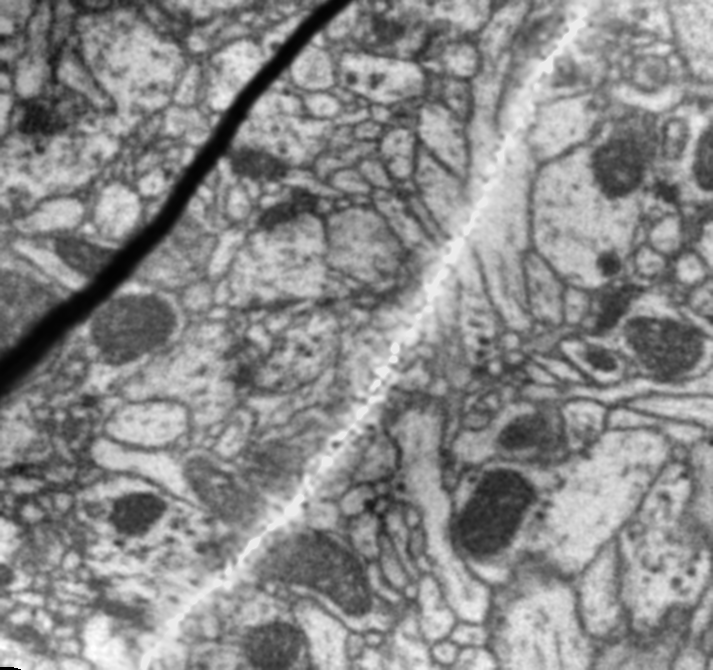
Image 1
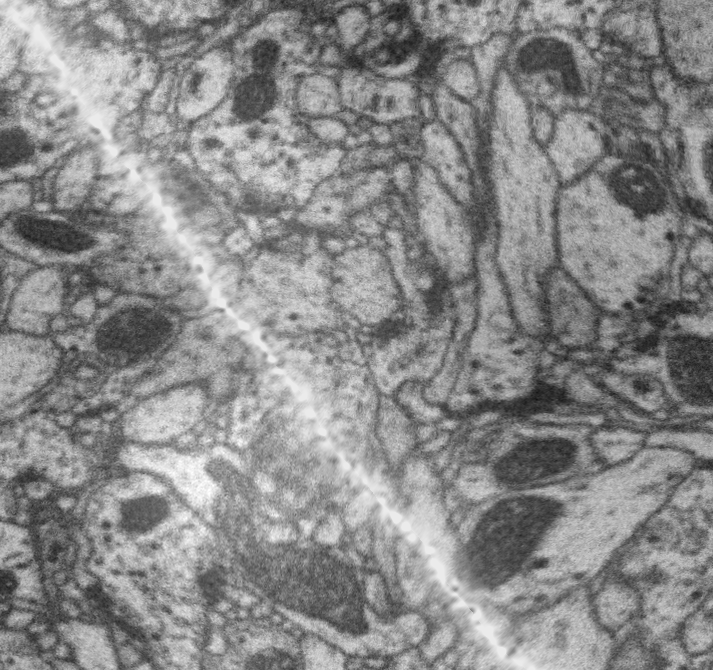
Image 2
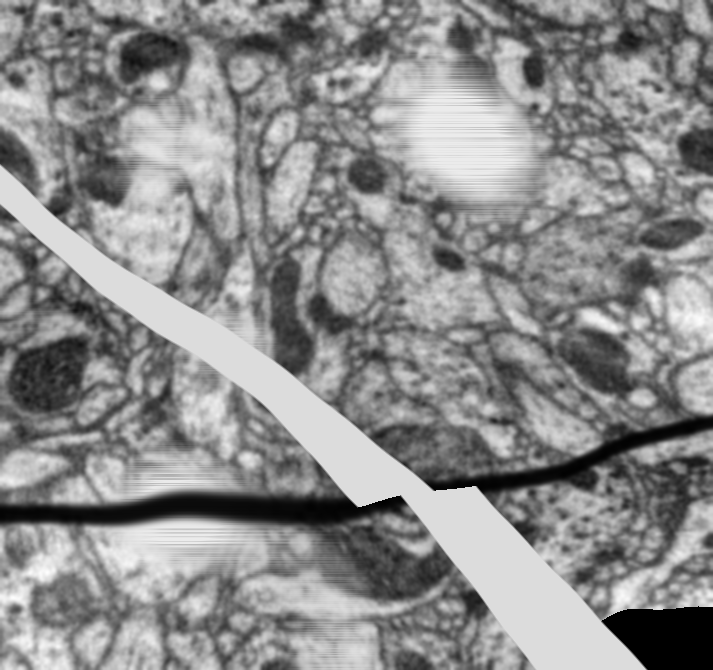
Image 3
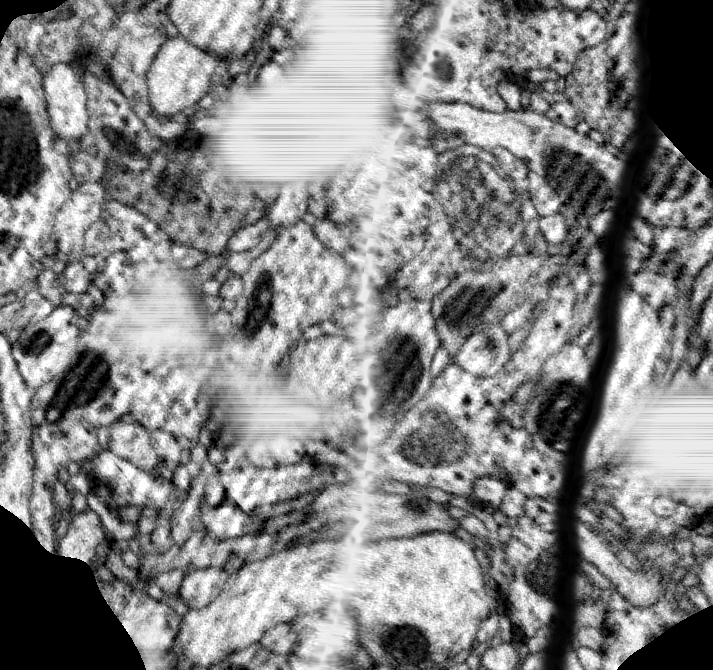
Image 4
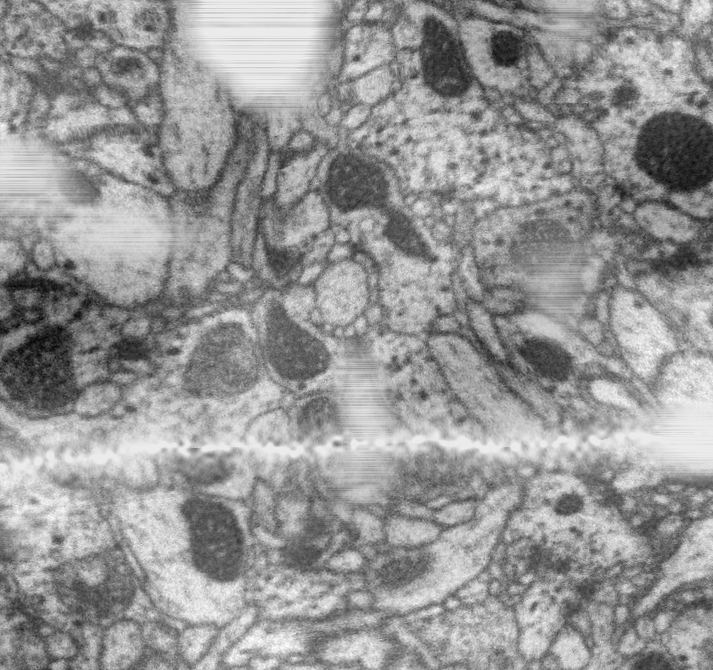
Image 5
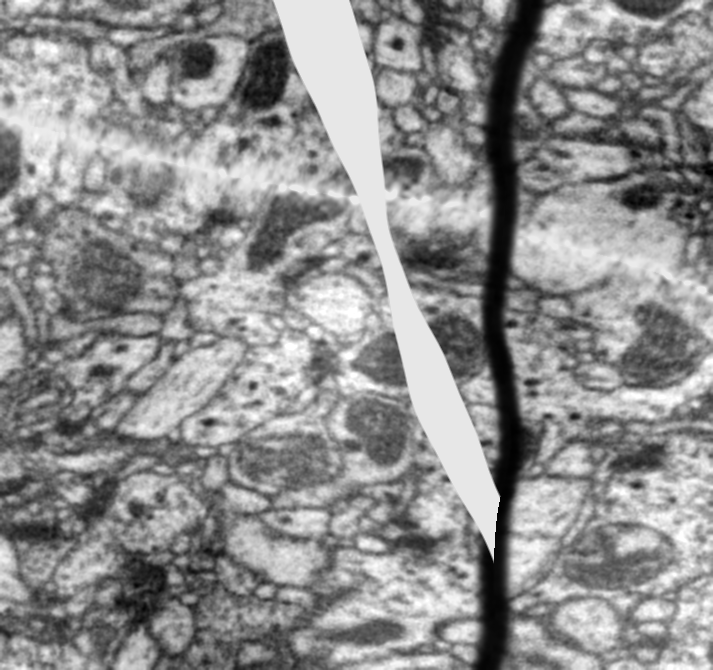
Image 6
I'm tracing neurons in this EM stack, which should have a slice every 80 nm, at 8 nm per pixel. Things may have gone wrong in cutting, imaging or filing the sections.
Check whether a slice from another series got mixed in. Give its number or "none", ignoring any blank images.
none

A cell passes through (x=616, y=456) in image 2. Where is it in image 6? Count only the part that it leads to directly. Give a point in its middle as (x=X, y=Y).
(x=571, y=464)

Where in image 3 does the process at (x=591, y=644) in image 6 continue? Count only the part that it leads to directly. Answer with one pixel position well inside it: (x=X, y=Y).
(x=92, y=640)

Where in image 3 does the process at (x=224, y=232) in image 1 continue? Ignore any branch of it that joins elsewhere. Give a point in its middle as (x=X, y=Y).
(x=516, y=308)

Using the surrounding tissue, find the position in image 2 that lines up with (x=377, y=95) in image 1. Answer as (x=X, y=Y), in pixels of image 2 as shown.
(x=382, y=119)

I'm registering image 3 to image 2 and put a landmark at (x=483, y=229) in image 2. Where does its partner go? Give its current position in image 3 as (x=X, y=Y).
(x=250, y=199)

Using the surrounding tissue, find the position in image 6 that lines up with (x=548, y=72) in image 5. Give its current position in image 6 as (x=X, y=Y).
(x=148, y=83)

